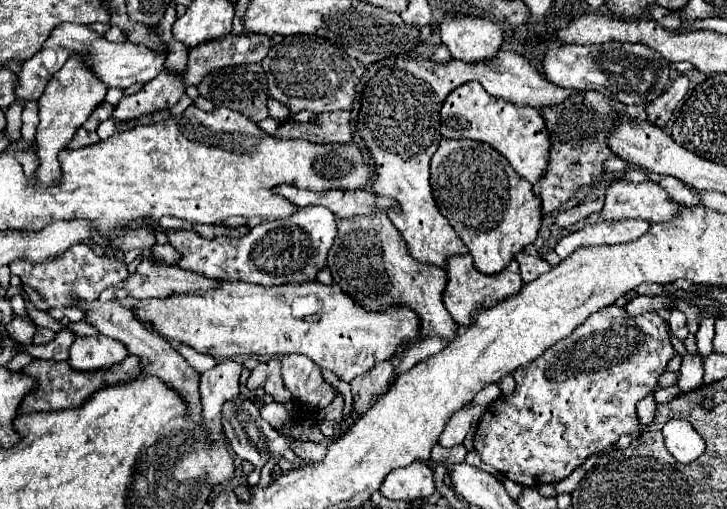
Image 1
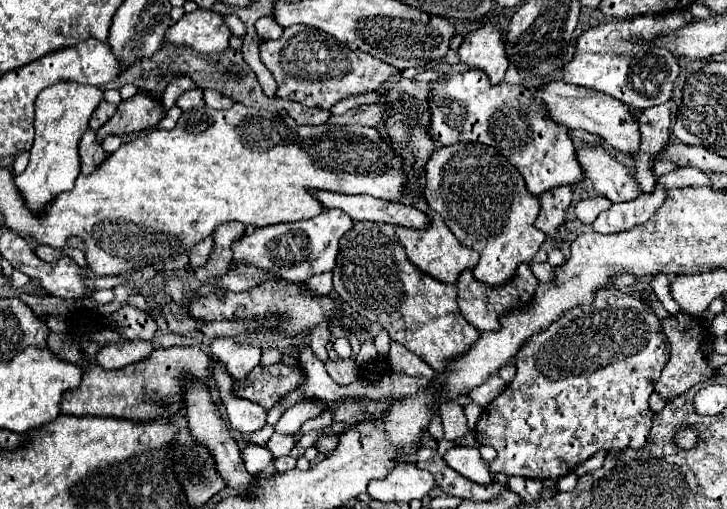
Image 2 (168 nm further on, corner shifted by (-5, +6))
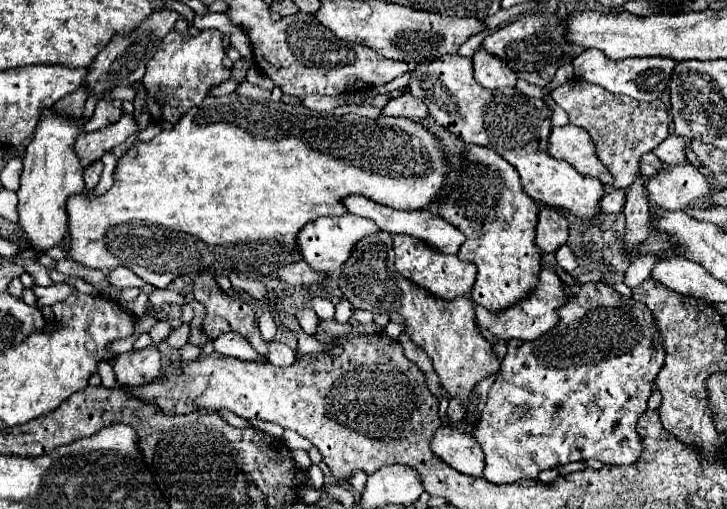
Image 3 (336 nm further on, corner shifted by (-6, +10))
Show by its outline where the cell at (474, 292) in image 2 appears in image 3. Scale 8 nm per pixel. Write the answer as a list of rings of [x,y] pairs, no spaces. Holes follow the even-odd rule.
[[[542,268],[540,284],[532,292],[532,296],[528,296],[524,302],[516,302],[514,306],[502,310],[500,314],[490,314],[490,310],[486,310],[482,306],[476,306],[476,322],[482,328],[490,330],[500,340],[512,340],[512,338],[516,338],[516,340],[536,340],[560,322],[558,308],[566,300],[568,300],[568,294],[564,292],[564,282],[560,280],[560,276],[552,268]]]

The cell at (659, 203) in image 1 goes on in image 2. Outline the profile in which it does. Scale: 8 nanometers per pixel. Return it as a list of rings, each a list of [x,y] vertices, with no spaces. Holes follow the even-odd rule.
[[[581,148],[577,158],[595,190],[611,202],[629,202],[641,196],[637,180],[621,162],[613,160],[605,148]]]

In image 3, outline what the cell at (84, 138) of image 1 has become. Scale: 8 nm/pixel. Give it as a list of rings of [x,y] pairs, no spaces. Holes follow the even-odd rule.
[[[94,162],[92,166],[88,166],[84,170],[84,182],[86,182],[86,190],[94,190],[98,180],[100,180],[100,174],[102,174],[102,162]]]

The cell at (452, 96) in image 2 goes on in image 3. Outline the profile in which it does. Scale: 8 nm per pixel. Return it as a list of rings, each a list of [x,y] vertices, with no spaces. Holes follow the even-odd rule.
[[[446,54],[434,60],[416,64],[412,78],[408,82],[410,92],[428,106],[430,116],[468,144],[478,144],[492,148],[504,160],[508,160],[520,174],[522,186],[528,196],[536,202],[568,210],[580,220],[600,220],[600,196],[604,196],[604,186],[596,178],[580,176],[568,162],[560,162],[548,156],[548,136],[550,136],[550,108],[544,100],[528,98],[516,88],[484,90],[472,74],[472,60],[460,54]]]

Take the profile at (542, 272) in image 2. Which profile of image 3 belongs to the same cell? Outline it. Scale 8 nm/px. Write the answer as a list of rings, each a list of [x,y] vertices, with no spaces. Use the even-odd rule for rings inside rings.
[[[604,282],[568,286],[566,294],[570,298],[558,310],[560,324],[556,328],[534,342],[508,342],[500,376],[488,392],[474,440],[484,452],[484,478],[492,484],[538,478],[542,470],[590,458],[606,466],[624,466],[636,462],[642,452],[636,422],[648,408],[652,380],[664,364],[664,346],[656,336],[654,318],[644,304],[622,298]]]

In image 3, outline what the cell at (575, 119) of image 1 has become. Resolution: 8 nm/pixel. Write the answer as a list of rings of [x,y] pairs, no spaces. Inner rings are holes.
[[[542,206],[536,226],[536,246],[548,254],[556,252],[568,240],[568,220],[554,208]]]

